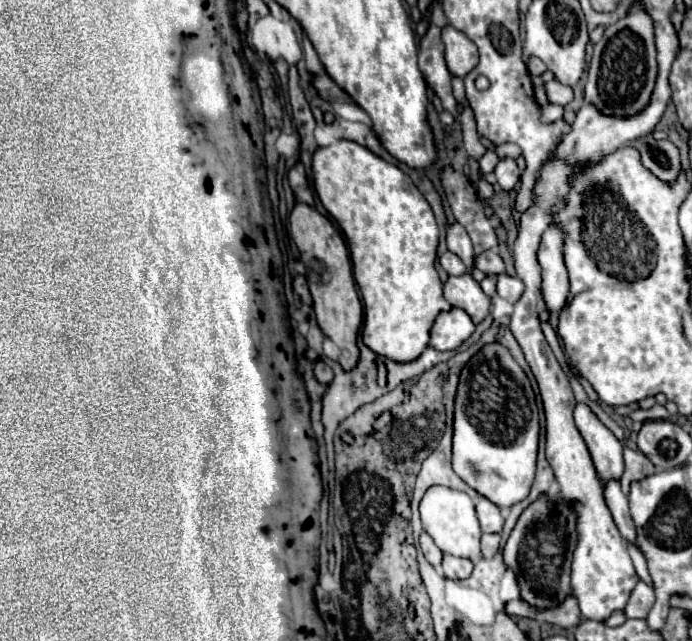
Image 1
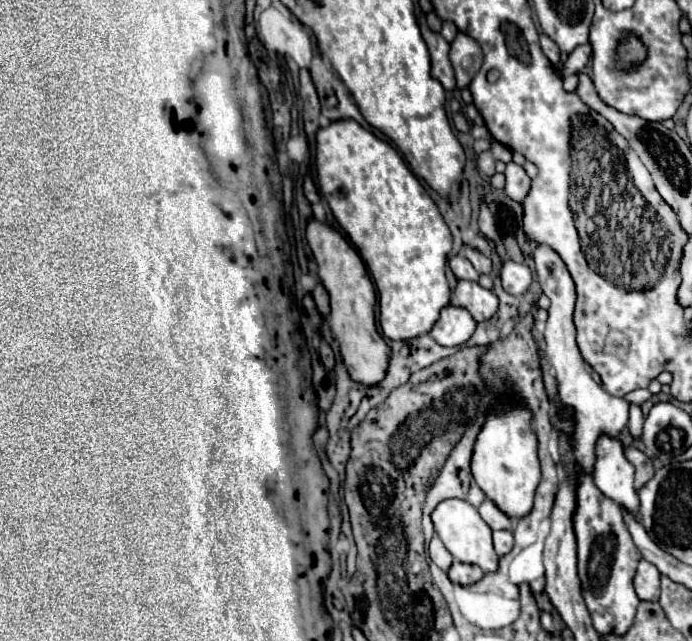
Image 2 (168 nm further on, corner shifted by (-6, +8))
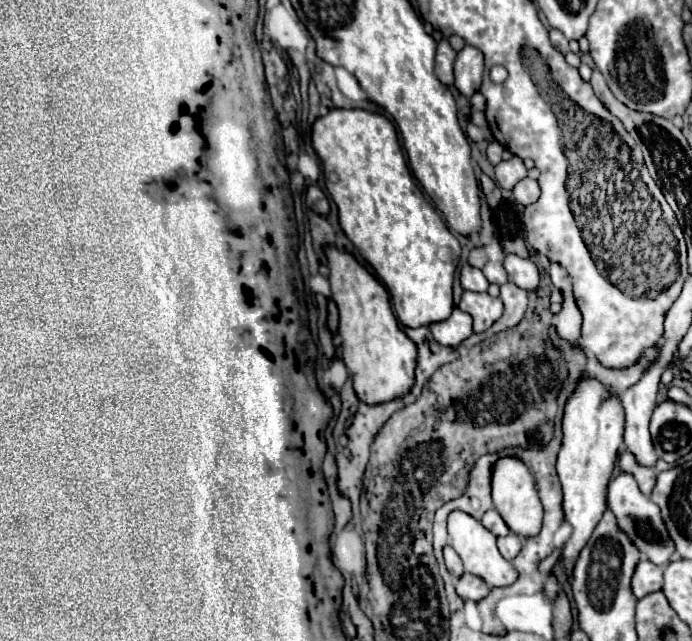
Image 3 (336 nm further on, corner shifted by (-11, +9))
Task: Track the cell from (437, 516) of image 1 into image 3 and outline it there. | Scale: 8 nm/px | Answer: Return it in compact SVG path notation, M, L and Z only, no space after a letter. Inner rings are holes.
M452 512L448 516L448 534L450 534L450 546L456 550L456 554L464 562L464 572L482 578L488 588L500 588L500 586L510 586L518 580L518 572L512 566L512 562L504 560L496 548L496 536L488 532L478 520L472 520L472 516L464 512Z

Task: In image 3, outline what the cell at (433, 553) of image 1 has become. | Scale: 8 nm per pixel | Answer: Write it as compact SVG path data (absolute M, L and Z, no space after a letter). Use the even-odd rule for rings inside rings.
M446 546L446 548L444 548L444 558L446 558L446 568L448 568L448 572L450 572L454 578L460 578L460 576L464 574L464 570L462 570L462 560L458 558L458 554L454 552L452 546Z

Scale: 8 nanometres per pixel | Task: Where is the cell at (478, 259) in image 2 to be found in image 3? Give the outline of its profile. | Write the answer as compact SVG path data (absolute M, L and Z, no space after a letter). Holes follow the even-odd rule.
M488 262L482 272L484 272L484 276L486 276L486 280L488 280L490 284L502 286L502 284L508 282L508 274L506 274L502 262Z

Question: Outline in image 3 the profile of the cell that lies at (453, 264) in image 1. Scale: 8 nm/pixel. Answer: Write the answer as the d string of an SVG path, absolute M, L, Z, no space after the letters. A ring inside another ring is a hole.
M470 264L462 266L460 282L462 282L462 288L470 290L470 292L486 292L488 290L488 280L484 278L484 274L478 268L472 268Z

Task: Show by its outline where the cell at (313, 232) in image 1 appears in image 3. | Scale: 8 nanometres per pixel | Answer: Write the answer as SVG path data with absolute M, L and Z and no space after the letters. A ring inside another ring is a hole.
M334 246L326 248L332 298L340 310L342 360L352 372L354 392L360 402L376 406L406 396L414 386L418 346L400 328L386 288L350 256Z

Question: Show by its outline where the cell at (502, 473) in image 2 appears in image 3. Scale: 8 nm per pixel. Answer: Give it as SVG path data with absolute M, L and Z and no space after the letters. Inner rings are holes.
M500 458L496 462L492 476L492 500L494 500L494 508L498 510L498 514L514 534L524 538L538 536L542 528L542 504L534 486L534 476L530 474L524 462L520 462L518 458Z

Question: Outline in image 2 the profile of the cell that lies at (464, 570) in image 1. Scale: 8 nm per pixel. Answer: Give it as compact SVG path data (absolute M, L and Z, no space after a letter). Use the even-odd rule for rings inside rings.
M455 561L455 563L449 567L447 575L449 575L449 579L451 579L453 583L459 583L459 585L471 585L471 583L477 583L477 581L483 577L483 571L479 569L479 565Z

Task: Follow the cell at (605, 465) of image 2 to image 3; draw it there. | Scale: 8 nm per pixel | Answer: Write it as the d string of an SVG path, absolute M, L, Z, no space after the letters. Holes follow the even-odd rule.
M620 474L618 478L614 478L608 484L608 508L616 516L618 528L630 538L630 542L640 550L640 554L646 556L652 564L656 564L656 566L668 566L674 560L676 546L674 546L674 542L668 536L668 530L664 526L660 508L648 496L644 496L640 492L634 476Z

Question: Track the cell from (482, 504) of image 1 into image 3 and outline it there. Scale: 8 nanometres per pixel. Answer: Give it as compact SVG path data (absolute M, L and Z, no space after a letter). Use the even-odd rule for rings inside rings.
M492 508L492 510L488 510L484 516L482 516L482 526L484 528L488 528L494 536L506 536L506 534L510 534L510 528L504 524L504 520L500 518L500 514Z

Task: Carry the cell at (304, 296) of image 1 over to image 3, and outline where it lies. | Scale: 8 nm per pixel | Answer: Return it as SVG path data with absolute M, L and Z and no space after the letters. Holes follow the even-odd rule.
M330 299L328 302L327 326L332 334L336 334L339 326L339 312L335 302Z

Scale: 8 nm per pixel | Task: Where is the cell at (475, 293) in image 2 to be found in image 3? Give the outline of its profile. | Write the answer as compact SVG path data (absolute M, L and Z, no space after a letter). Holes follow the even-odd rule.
M464 292L462 300L458 304L462 312L468 312L474 320L474 332L488 330L500 316L502 316L502 300L492 298L486 292Z

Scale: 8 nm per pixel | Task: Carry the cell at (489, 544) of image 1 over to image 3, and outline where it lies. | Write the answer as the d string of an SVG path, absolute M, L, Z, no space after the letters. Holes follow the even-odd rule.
M508 534L508 536L498 538L498 550L506 560L514 560L518 556L518 552L522 550L522 544L524 544L524 538L520 538L516 534Z

